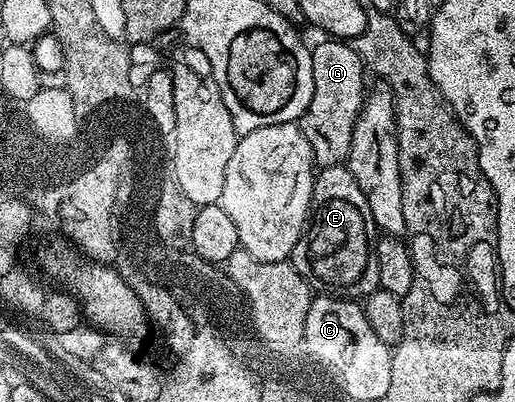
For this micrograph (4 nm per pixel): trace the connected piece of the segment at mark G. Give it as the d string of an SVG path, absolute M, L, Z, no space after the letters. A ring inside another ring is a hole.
M327 37L322 41L324 43L311 47L313 101L309 101L309 109L305 109L303 118L298 120L299 128L305 133L305 141L309 141L315 162L320 168L337 167L346 160L351 151L353 125L365 98L365 64L359 52L350 42L341 39Z

